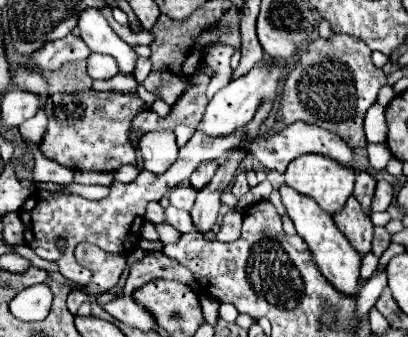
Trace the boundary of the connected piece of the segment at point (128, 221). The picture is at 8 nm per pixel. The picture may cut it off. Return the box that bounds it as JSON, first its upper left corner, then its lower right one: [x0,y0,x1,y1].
[20,132,240,284]

